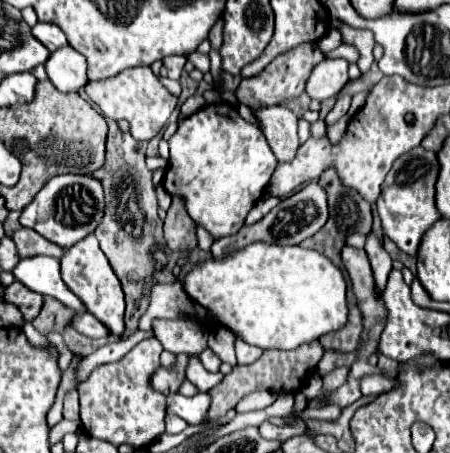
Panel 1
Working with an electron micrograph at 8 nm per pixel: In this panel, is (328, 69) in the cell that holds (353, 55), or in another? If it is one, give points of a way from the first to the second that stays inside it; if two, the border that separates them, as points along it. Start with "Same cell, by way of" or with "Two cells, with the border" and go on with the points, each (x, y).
Two cells, with the border (325, 59), (344, 58), (345, 60), (347, 60), (347, 62), (349, 62), (350, 65)

